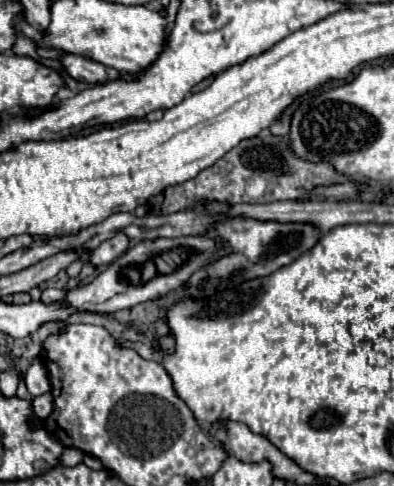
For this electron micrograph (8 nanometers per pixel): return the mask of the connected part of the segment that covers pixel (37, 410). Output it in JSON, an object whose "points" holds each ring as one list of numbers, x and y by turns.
{"points":[[48,392,48,394,42,394,42,396,32,398,32,410,34,410,34,414,36,414,40,420,48,418,50,412,52,412,52,394]]}

